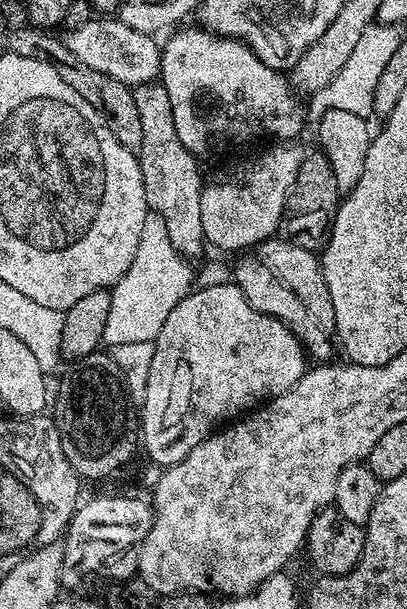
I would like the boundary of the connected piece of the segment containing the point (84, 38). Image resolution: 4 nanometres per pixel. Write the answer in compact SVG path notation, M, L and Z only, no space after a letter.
M92 18L83 26L68 31L65 36L69 54L74 54L79 61L85 62L85 66L101 70L101 74L109 74L109 78L117 78L117 82L128 86L149 84L160 79L161 48L155 42L155 36L141 34L117 18Z

